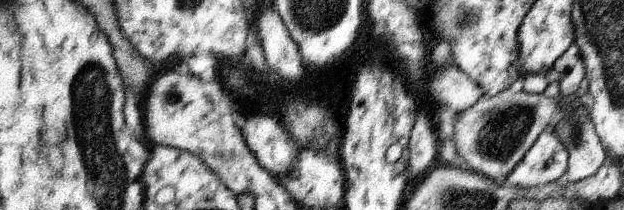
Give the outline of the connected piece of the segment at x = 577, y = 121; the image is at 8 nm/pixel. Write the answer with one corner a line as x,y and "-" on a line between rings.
588,92
579,102
580,104
569,115
562,117
555,123
555,137
562,142
569,152
569,170
565,177
572,182
578,182
592,176
604,162
608,161
608,152
601,143
591,119
593,96

